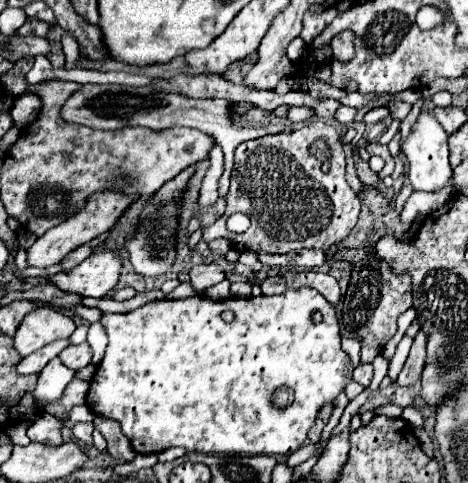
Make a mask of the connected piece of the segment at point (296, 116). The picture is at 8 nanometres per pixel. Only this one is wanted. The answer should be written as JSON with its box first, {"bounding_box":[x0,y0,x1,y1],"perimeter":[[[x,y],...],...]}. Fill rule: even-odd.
{"bounding_box":[286,106,314,122],"perimeter":[[[294,106],[294,108],[288,110],[286,118],[288,118],[290,122],[304,122],[304,120],[308,120],[312,114],[314,114],[312,108],[296,108],[296,106]]]}

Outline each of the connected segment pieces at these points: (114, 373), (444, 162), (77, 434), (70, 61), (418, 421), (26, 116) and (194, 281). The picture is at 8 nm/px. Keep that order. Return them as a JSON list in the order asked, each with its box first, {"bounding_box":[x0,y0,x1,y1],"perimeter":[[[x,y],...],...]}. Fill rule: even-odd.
[{"bounding_box":[86,288,352,456],"perimeter":[[[298,288],[298,290],[286,290],[284,294],[278,296],[256,296],[256,298],[228,298],[228,300],[220,300],[214,302],[206,296],[190,296],[184,300],[154,300],[148,302],[144,306],[140,306],[134,312],[128,314],[104,314],[100,320],[108,332],[108,346],[106,346],[106,354],[90,382],[90,392],[86,398],[88,408],[94,414],[100,414],[104,418],[116,420],[122,426],[124,436],[130,440],[132,448],[140,454],[158,454],[166,448],[172,446],[182,446],[188,452],[204,452],[204,454],[240,454],[240,456],[254,456],[254,454],[292,454],[294,450],[298,450],[304,440],[308,438],[308,430],[314,424],[318,410],[326,404],[332,402],[340,390],[346,388],[346,384],[352,380],[352,362],[348,358],[348,354],[340,348],[340,334],[338,334],[338,318],[334,312],[334,306],[328,304],[328,300],[324,300],[316,290],[312,288]],[[224,310],[232,310],[236,314],[236,318],[226,324],[220,314]],[[314,312],[322,312],[322,322],[312,322],[312,314]],[[280,386],[288,386],[296,392],[296,400],[286,406],[286,408],[278,408],[272,402],[272,394],[274,390],[278,390]]]},{"bounding_box":[400,110,452,190],"perimeter":[[[422,110],[416,124],[412,126],[410,134],[400,142],[400,152],[406,156],[408,166],[410,166],[410,182],[414,190],[438,190],[448,184],[452,178],[452,168],[448,164],[448,134],[444,128],[438,124],[432,112]]]},{"bounding_box":[72,422,94,448],"perimeter":[[[80,422],[74,426],[72,434],[74,438],[84,446],[84,448],[92,448],[92,432],[94,432],[94,426],[88,424],[88,422]]]},{"bounding_box":[61,31,80,69],"perimeter":[[[63,31],[61,41],[63,52],[65,54],[64,67],[67,67],[67,69],[72,69],[76,64],[76,60],[80,58],[79,44],[75,40],[75,38],[68,34],[66,31]]]},{"bounding_box":[402,406,424,428],"perimeter":[[[406,406],[404,412],[402,412],[402,420],[408,422],[412,428],[420,428],[420,426],[424,424],[422,412],[420,412],[420,408],[416,408],[416,406]]]},{"bounding_box":[10,92,40,128],"perimeter":[[[24,92],[20,96],[14,98],[12,108],[10,108],[10,116],[16,128],[24,128],[28,122],[36,120],[36,112],[40,112],[40,98],[36,98],[30,92]]]},{"bounding_box":[190,264,226,294],"perimeter":[[[200,264],[190,270],[190,284],[198,294],[204,294],[210,286],[222,282],[226,278],[224,270],[218,264]]]}]

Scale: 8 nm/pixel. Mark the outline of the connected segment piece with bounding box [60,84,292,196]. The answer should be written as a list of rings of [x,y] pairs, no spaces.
[[[84,84],[80,86],[60,108],[60,116],[66,122],[98,128],[98,130],[118,130],[124,126],[144,126],[150,130],[162,130],[168,126],[192,126],[196,130],[208,132],[216,138],[216,142],[224,150],[224,174],[220,178],[220,196],[228,192],[228,180],[230,180],[230,162],[234,160],[234,150],[238,144],[254,138],[262,138],[266,134],[286,134],[292,132],[292,128],[284,122],[278,124],[266,124],[266,126],[254,126],[254,124],[240,124],[232,109],[234,102],[230,100],[212,98],[212,100],[192,100],[182,94],[162,92],[158,88],[134,88],[134,86],[102,86],[102,84]]]

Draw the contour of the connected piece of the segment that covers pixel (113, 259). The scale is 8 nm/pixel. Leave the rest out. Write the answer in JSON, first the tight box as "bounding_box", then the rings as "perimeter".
{"bounding_box":[7,251,122,298],"perimeter":[[[15,251],[10,252],[7,266],[16,276],[40,276],[56,284],[56,288],[60,288],[62,292],[70,292],[78,296],[92,296],[92,298],[108,296],[114,290],[120,278],[120,268],[122,268],[122,258],[118,252],[94,252],[88,260],[84,260],[76,268],[68,272],[60,270],[54,274],[36,267],[17,271],[15,256]]]}

